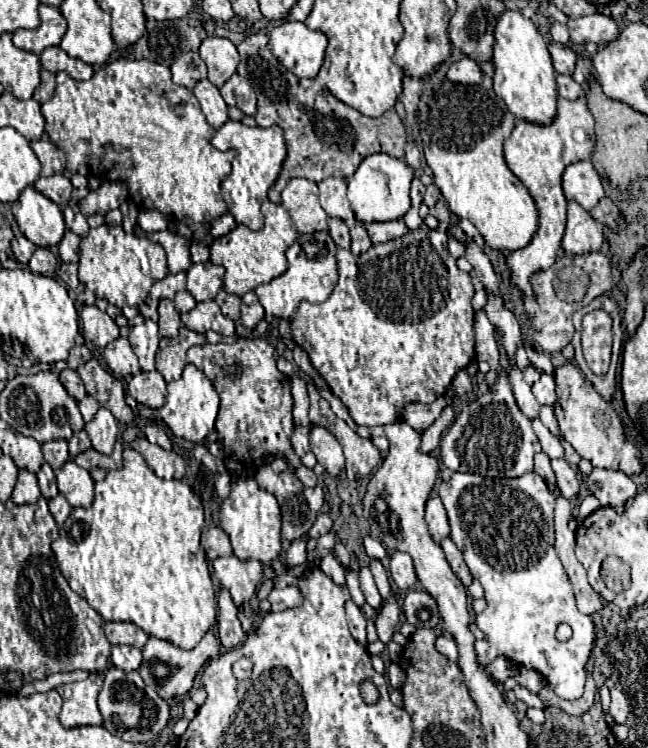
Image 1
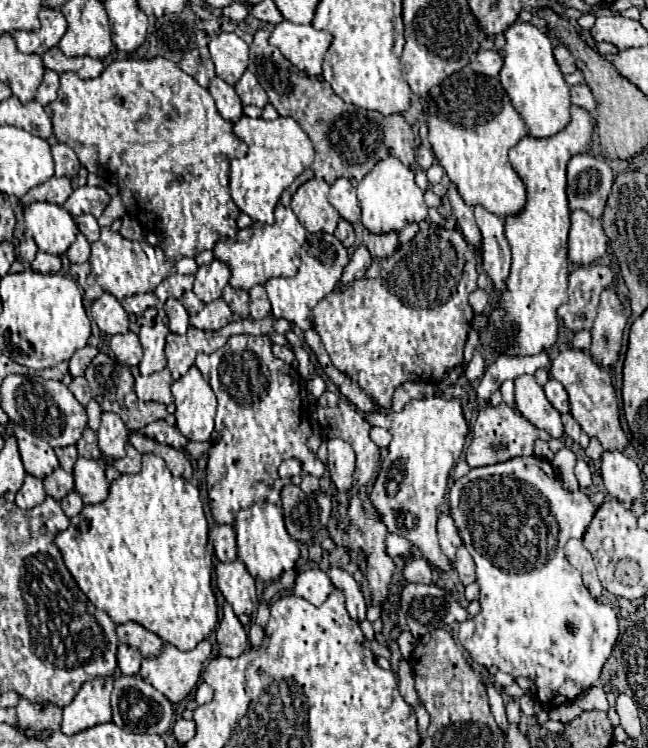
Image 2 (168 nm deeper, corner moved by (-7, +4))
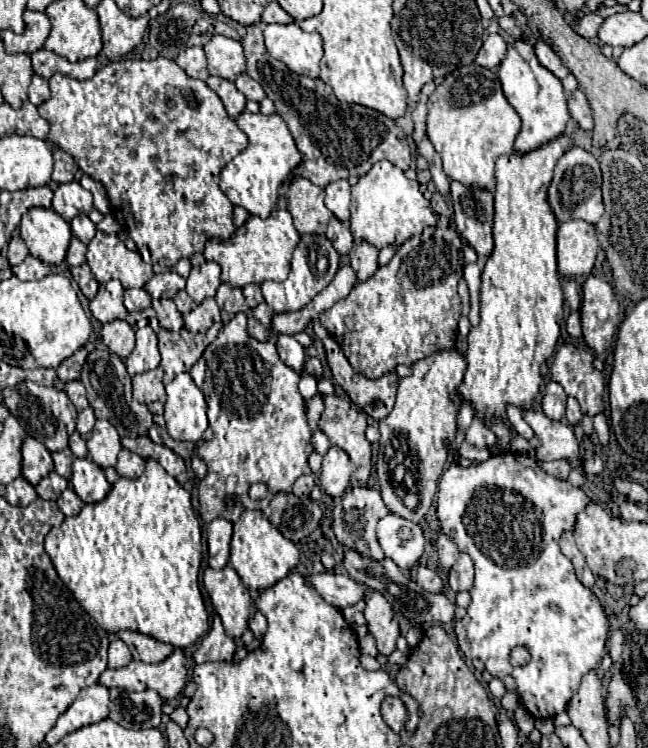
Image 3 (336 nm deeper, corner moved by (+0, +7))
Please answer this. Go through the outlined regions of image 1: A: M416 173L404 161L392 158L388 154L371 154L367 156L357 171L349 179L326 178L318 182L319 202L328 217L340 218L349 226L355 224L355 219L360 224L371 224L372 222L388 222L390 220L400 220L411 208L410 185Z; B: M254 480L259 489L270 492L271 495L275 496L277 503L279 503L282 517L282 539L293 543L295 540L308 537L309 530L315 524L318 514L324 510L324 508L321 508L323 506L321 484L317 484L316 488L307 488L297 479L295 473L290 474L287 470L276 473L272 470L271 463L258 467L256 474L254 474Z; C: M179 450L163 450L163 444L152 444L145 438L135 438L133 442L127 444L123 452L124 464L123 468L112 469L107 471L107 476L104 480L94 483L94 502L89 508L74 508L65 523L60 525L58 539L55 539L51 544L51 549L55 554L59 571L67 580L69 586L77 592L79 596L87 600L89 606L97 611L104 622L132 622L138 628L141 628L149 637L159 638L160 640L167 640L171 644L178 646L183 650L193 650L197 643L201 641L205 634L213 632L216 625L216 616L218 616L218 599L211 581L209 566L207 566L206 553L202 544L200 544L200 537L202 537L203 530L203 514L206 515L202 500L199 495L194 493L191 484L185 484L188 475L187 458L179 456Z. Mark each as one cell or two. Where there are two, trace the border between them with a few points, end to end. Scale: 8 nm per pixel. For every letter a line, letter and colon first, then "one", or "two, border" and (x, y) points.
A: two, border (346, 179), (345, 195), (355, 218)
B: one
C: two, border (127, 446), (134, 449), (158, 477), (184, 479)

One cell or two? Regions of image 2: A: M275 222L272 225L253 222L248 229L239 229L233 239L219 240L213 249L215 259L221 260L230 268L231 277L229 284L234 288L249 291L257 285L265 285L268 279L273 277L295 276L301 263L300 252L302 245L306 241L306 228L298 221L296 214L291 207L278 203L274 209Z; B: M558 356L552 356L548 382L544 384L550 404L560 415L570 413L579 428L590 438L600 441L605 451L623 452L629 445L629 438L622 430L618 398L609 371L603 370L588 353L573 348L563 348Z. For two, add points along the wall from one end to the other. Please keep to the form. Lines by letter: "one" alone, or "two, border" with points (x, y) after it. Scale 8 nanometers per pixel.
A: one
B: two, border (551, 377), (565, 390), (568, 397), (569, 412)

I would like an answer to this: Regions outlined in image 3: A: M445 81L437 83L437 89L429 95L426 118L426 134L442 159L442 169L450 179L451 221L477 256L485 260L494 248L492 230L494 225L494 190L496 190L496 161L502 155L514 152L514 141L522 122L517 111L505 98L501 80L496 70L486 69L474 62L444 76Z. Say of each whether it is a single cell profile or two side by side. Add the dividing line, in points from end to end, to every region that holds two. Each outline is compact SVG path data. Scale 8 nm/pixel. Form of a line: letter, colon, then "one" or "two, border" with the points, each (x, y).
A: two, border (450, 180), (455, 179), (464, 184), (473, 184), (493, 190)

